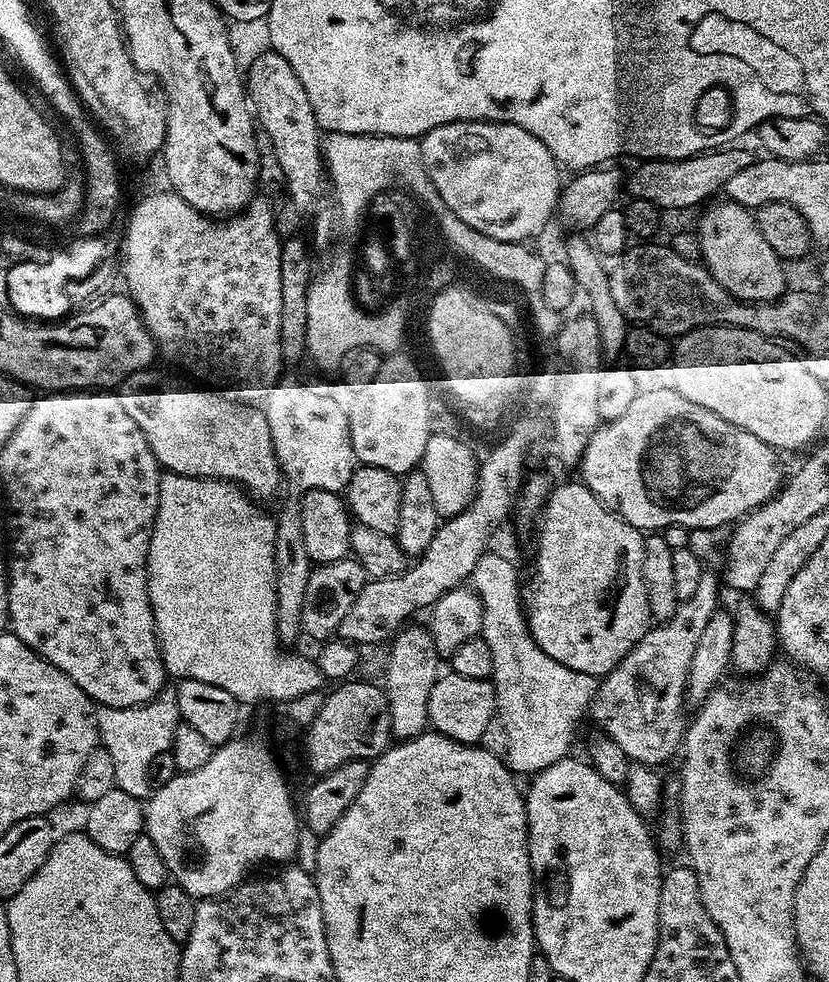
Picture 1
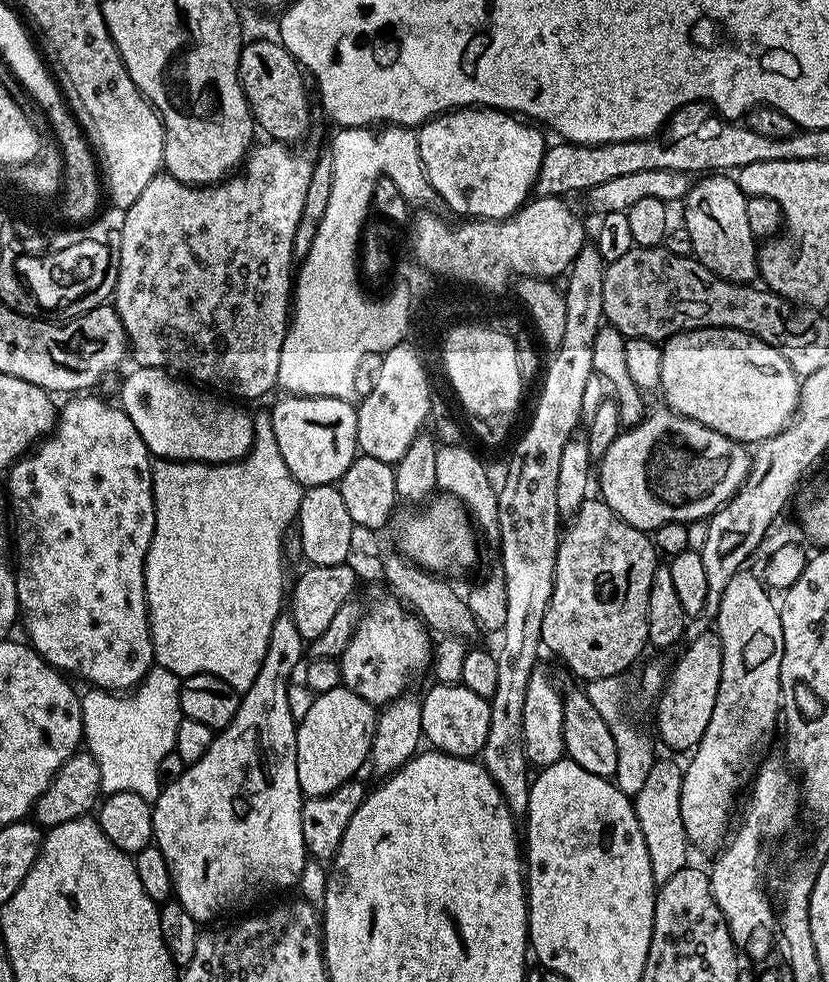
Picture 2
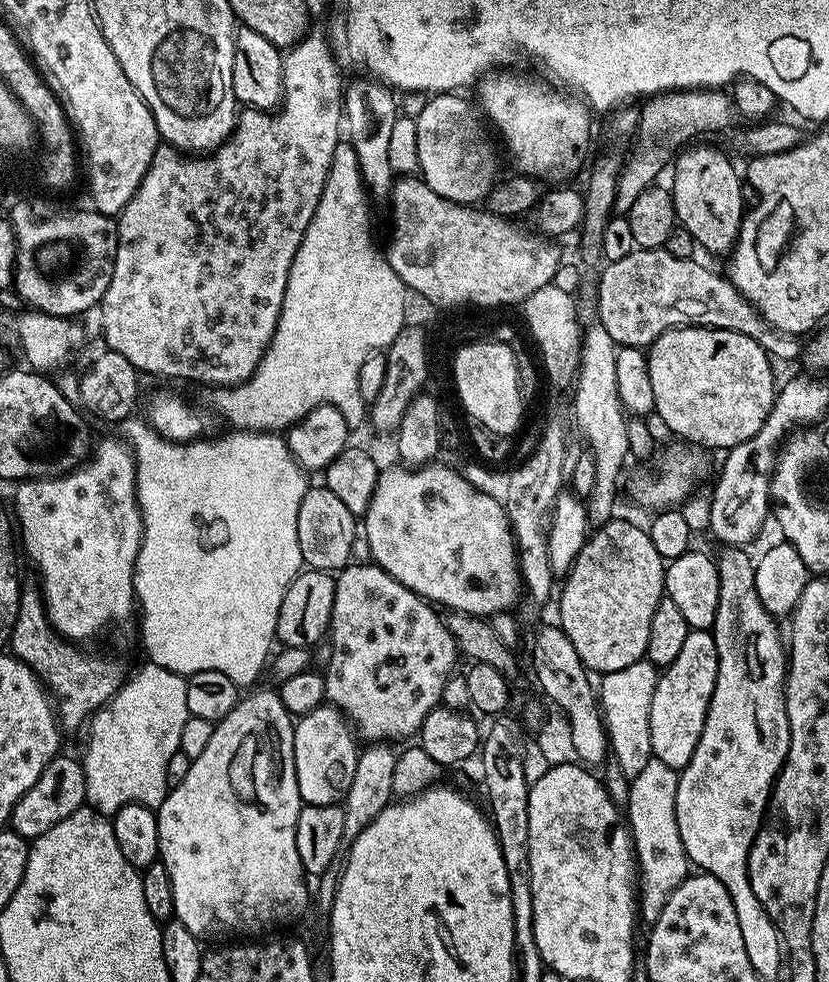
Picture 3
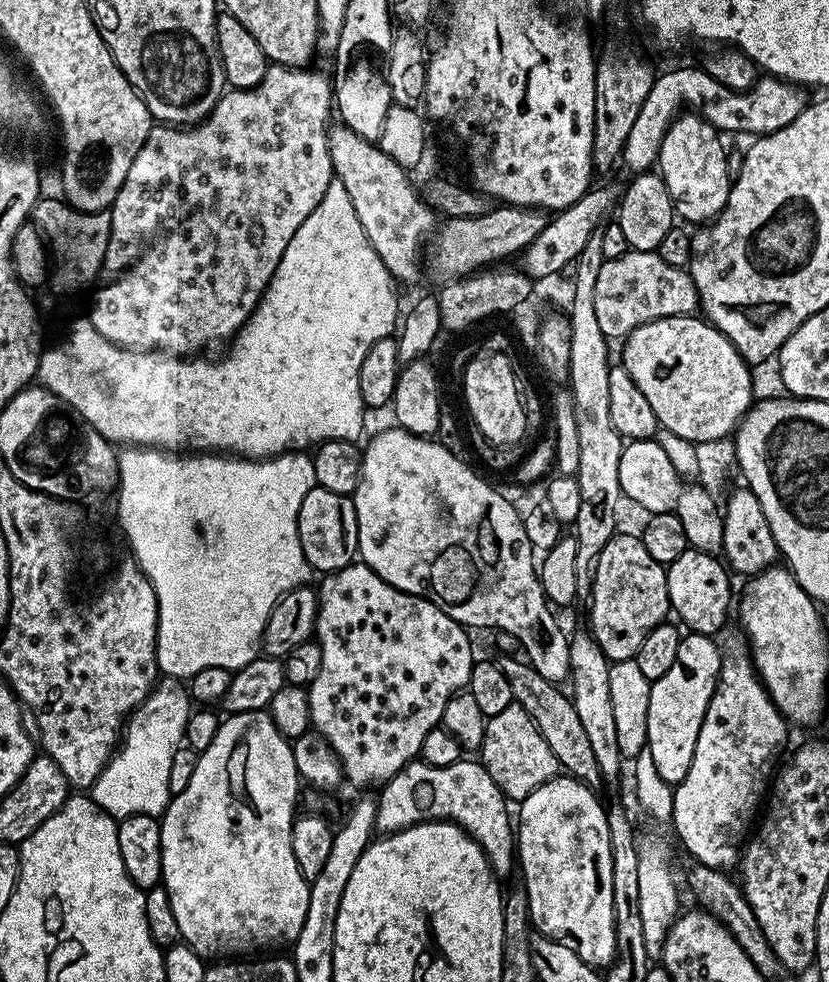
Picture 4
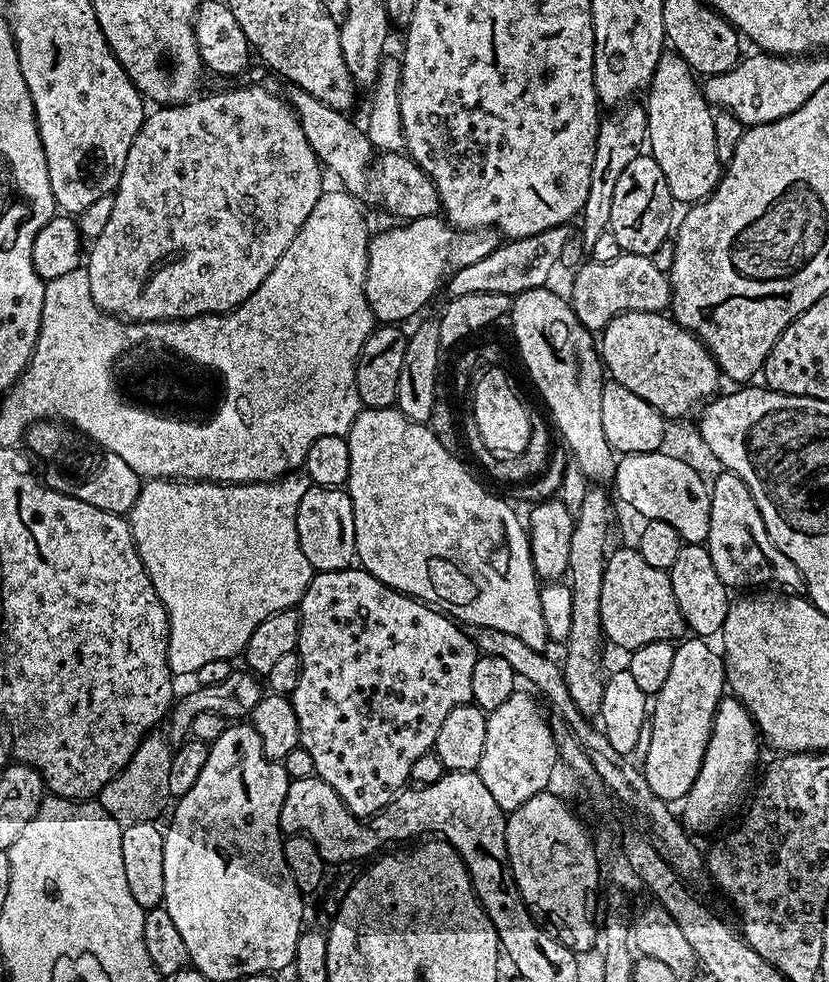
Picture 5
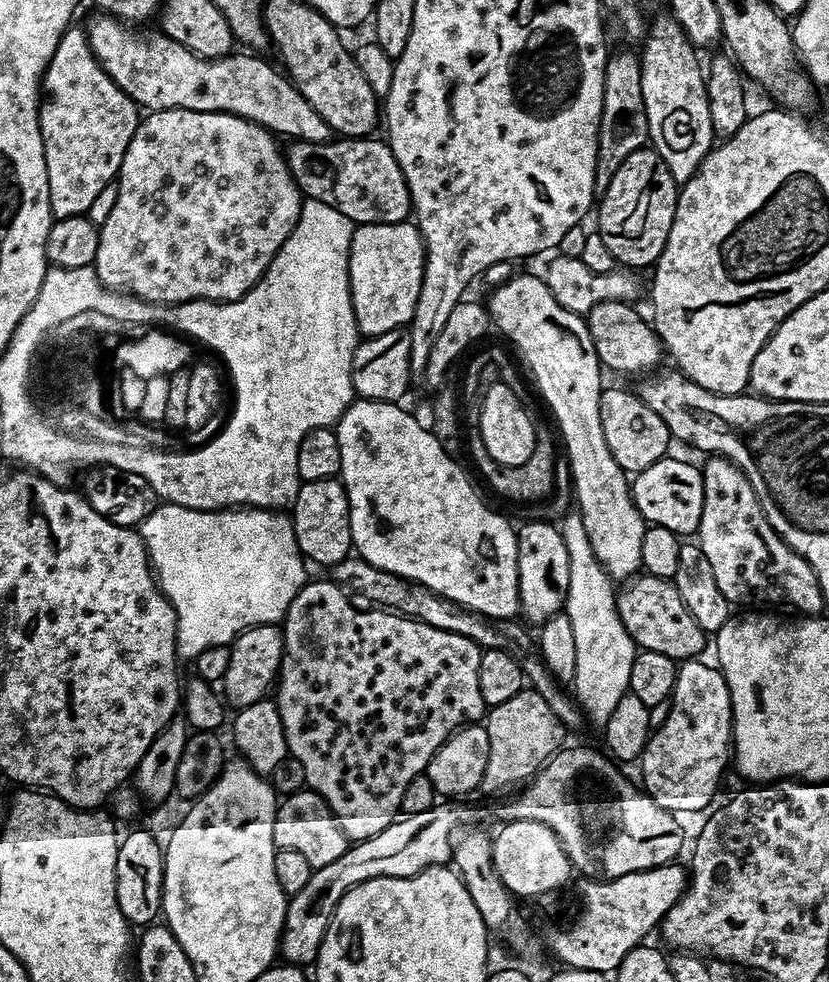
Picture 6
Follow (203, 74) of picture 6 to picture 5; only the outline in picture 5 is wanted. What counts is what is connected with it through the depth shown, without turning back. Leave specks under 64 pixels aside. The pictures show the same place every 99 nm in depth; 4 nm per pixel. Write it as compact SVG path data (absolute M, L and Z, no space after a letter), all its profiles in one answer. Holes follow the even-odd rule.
M289 87L287 91L286 99L300 119L302 134L306 134L306 140L310 142L310 148L320 159L321 165L329 173L332 171L334 175L340 176L344 183L341 184L343 191L357 198L363 197L368 184L370 188L370 173L374 168L374 147L365 129L359 123L356 125L351 115L326 106L326 102L318 102L318 98L314 98L314 94L306 94L306 90Z

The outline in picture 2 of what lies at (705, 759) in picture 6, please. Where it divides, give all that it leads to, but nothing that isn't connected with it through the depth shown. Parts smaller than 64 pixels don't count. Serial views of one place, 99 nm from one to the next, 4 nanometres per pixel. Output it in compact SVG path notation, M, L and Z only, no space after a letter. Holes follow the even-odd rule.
M705 630L687 641L688 649L680 656L680 661L670 668L664 690L658 697L660 705L656 708L656 728L660 731L660 740L668 748L676 752L687 753L695 749L696 744L706 734L706 726L710 726L710 714L714 714L714 702L718 698L718 682L722 678L722 646L715 631Z

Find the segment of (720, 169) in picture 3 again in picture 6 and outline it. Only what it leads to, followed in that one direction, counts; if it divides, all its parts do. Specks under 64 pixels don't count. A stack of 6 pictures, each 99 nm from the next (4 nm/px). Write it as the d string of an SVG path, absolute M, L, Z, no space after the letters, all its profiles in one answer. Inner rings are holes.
M663 14L664 16L657 15L655 19L648 25L648 34L642 41L642 47L644 52L639 53L640 58L640 69L642 70L642 102L646 102L646 122L648 123L648 138L651 147L655 148L656 153L662 157L663 160L668 164L670 174L676 179L677 185L685 184L693 174L698 170L698 166L706 158L706 154L711 152L714 147L714 135L711 128L710 122L710 106L708 105L707 98L707 86L705 84L705 69L700 66L700 60L698 57L697 49L693 48L692 43L686 38L686 34L678 26L678 22L671 14Z

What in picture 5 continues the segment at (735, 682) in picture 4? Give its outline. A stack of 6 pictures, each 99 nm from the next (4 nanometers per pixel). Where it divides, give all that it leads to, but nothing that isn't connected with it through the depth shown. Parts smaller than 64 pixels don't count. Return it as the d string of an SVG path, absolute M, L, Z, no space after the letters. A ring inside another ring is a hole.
M725 695L716 708L712 733L702 758L702 766L698 770L698 778L694 778L694 786L690 786L682 801L682 823L685 828L693 833L708 832L727 818L728 811L739 802L756 768L760 744L762 748L762 737L756 730L756 723L752 721L748 707L735 696Z

